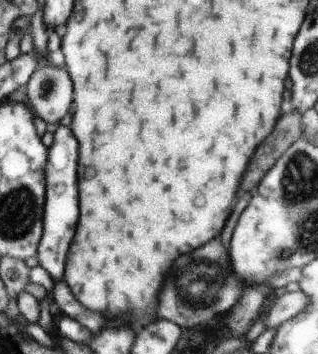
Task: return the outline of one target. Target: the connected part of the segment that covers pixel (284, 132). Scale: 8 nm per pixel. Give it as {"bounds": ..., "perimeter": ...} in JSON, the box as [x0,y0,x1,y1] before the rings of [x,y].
{"bounds":[243,109,302,192],"perimeter":[[[286,109],[281,119],[267,138],[267,142],[262,143],[263,148],[257,150],[255,154],[255,164],[251,164],[251,170],[246,172],[246,179],[243,180],[244,192],[254,191],[256,186],[261,182],[265,173],[277,162],[277,159],[299,138],[302,136],[302,115],[301,112]]]}

